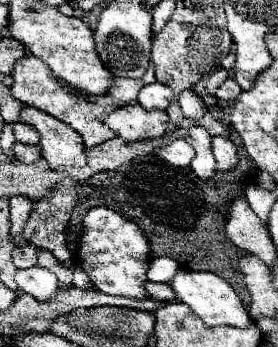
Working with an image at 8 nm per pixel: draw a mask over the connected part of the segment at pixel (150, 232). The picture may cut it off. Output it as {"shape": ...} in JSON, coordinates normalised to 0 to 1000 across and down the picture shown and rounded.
{"shape":[[[529,447],[478,458],[457,476],[435,476],[414,493],[363,493],[320,516],[320,533],[371,539],[371,556],[342,556],[335,568],[306,573],[263,614],[263,625],[299,620],[313,602],[299,597],[392,597],[428,608],[450,631],[500,648],[522,671],[543,735],[550,741],[615,741],[629,746],[651,775],[680,781],[759,781],[795,793],[867,856],[881,885],[896,885],[903,856],[874,810],[874,787],[853,764],[867,741],[888,729],[867,723],[853,706],[817,695],[809,648],[817,614],[845,568],[881,568],[881,545],[917,527],[903,499],[874,499],[867,487],[838,493],[781,493],[773,510],[730,522],[701,510],[687,481],[615,481],[565,447]]]}

